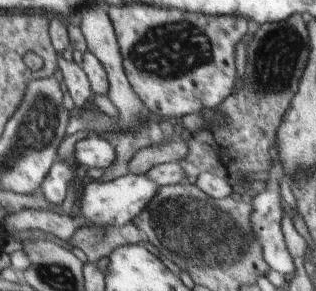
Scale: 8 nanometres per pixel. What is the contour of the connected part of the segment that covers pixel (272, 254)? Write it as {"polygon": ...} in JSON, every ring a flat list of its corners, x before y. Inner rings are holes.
{"polygon":[[273,146,272,150,272,167,269,170,270,178,266,181,266,189,257,193,252,201,255,210,252,212,251,223,253,230,255,230,256,240,263,246,263,257,267,264,273,270,277,270,277,272,285,275,291,274,291,272,295,273,295,264,293,264,293,260,287,251,283,233,281,233,281,218,283,218,284,214,282,204,280,203,281,188,279,187,279,179,283,178,285,174,280,159,274,149,275,146]]}

